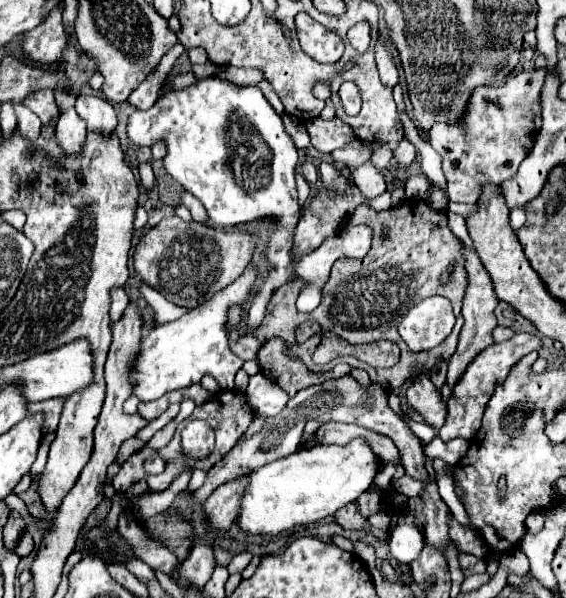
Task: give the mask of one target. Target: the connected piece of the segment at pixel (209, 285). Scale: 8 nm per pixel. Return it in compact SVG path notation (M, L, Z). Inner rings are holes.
M172 215L150 227L134 253L134 267L146 285L180 307L196 307L234 283L254 253L256 239L248 233L222 233Z

